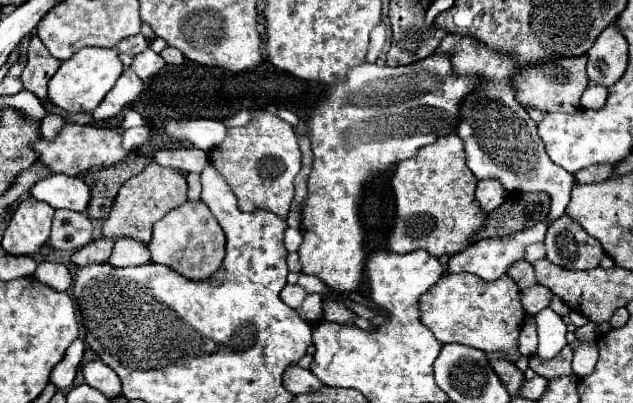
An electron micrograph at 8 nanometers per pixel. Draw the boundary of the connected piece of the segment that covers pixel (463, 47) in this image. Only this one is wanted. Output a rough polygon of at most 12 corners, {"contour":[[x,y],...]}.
{"contour":[[448,34],[456,74],[484,78],[458,136],[478,180],[540,186],[560,218],[576,182],[514,100],[516,58]]}

